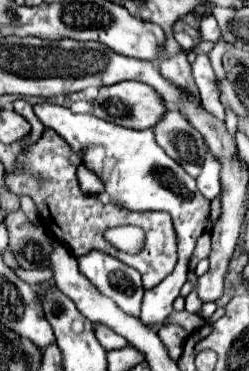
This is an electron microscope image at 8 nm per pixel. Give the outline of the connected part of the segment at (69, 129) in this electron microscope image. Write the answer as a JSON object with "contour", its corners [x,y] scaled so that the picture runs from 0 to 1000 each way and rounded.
{"contour":[[[205,275],[149,280],[133,296],[173,340],[213,345],[237,367],[253,367],[285,388],[285,399],[301,399],[301,410],[333,410],[333,437],[365,458],[398,464],[398,480],[422,491],[422,512],[446,528],[446,544],[494,550],[526,566],[655,566],[687,577],[711,631],[711,712],[679,744],[663,744],[622,776],[582,787],[566,825],[574,873],[655,868],[695,841],[695,809],[719,798],[727,771],[751,755],[751,717],[791,642],[831,615],[839,539],[807,518],[791,518],[783,480],[759,474],[695,426],[679,426],[655,399],[631,394],[614,350],[494,345],[398,323],[365,307],[301,307],[277,291]]]}

